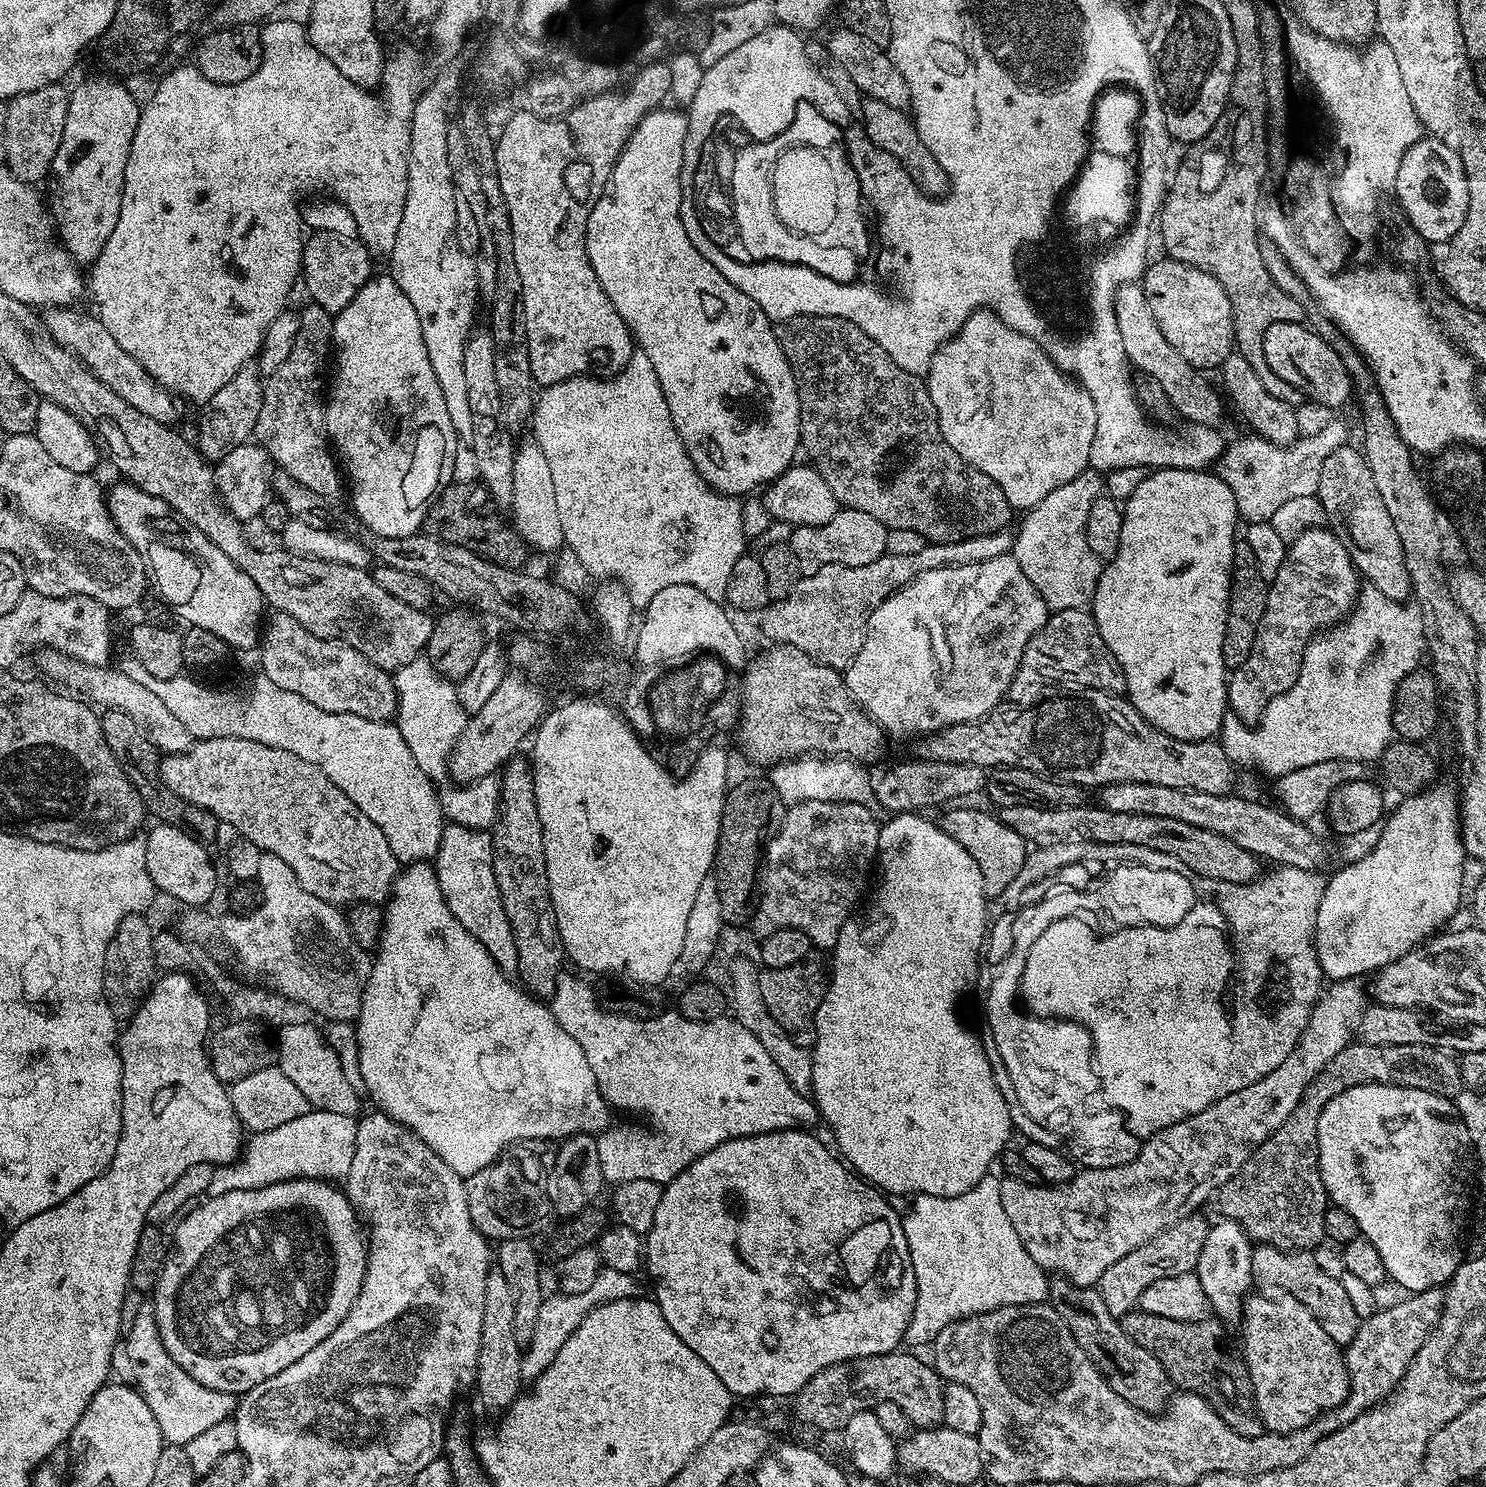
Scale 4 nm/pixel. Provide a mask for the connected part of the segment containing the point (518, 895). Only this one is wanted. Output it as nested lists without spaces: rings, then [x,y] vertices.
[[[520,759],[509,760],[498,776],[500,815],[490,832],[494,878],[498,878],[498,894],[502,894],[510,930],[514,930],[514,946],[518,946],[519,979],[524,979],[523,987],[531,995],[550,998],[556,989],[556,979],[562,975],[560,967],[566,964],[566,957],[546,878],[546,854],[542,822],[534,798],[532,766],[527,759]]]

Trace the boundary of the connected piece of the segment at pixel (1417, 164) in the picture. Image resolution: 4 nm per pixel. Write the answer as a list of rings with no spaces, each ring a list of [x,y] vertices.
[[[1425,135],[1402,154],[1394,196],[1400,199],[1400,208],[1408,215],[1407,223],[1425,242],[1447,245],[1458,234],[1462,222],[1466,222],[1470,203],[1462,158],[1444,140]]]

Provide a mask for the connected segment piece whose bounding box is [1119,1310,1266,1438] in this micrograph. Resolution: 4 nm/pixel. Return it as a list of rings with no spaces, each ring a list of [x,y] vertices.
[[[1139,1310],[1127,1312],[1119,1317],[1122,1330],[1138,1346],[1142,1346],[1166,1370],[1169,1381],[1177,1389],[1193,1392],[1208,1401],[1216,1413],[1234,1430],[1246,1438],[1265,1435],[1266,1429],[1258,1414],[1254,1398],[1254,1386],[1248,1373],[1244,1357],[1232,1344],[1216,1318],[1205,1318],[1194,1322],[1174,1322],[1174,1318],[1158,1318],[1158,1314],[1146,1314]]]

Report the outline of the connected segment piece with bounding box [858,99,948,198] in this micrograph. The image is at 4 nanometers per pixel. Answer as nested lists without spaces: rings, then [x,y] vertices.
[[[865,99],[858,113],[862,127],[870,142],[880,147],[887,154],[892,154],[898,160],[901,168],[905,168],[915,180],[917,188],[928,198],[940,198],[947,193],[948,175],[946,170],[930,154],[930,150],[922,142],[913,117],[905,109],[886,106],[886,102]]]

